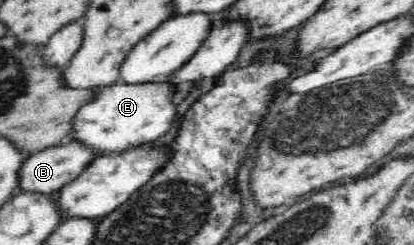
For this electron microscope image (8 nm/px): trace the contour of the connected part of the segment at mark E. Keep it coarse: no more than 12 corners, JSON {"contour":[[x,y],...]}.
{"contour":[[167,82],[115,83],[77,110],[67,141],[95,156],[163,136]]}

